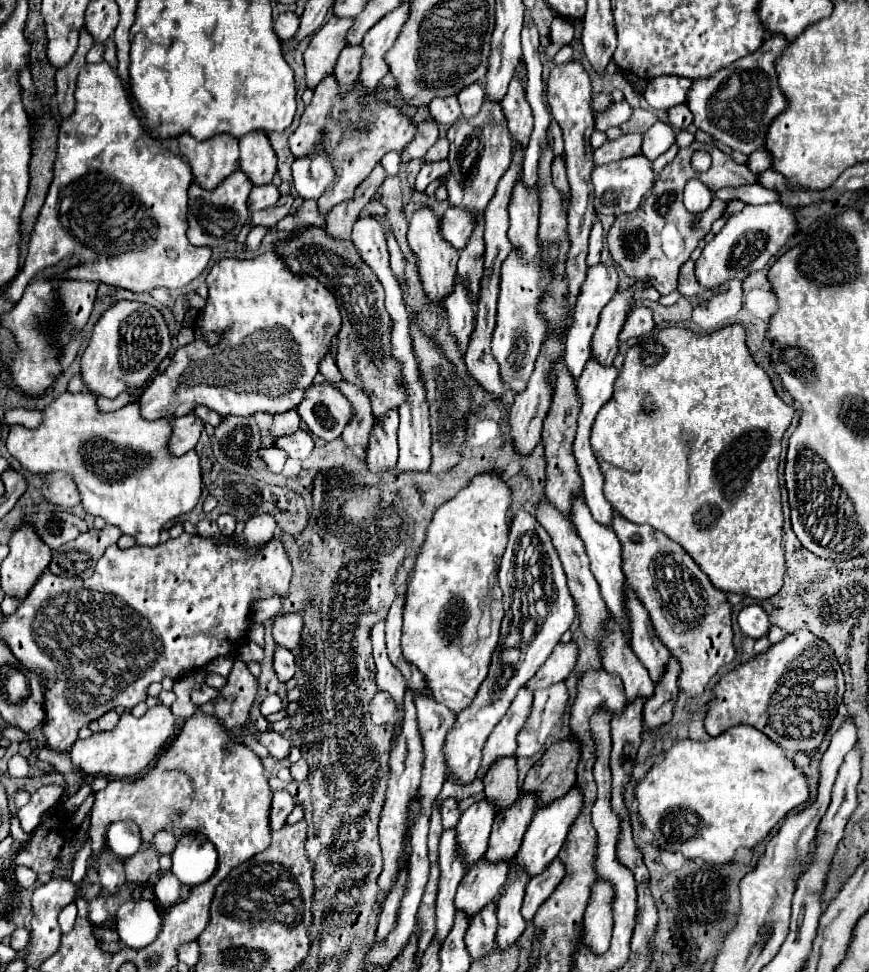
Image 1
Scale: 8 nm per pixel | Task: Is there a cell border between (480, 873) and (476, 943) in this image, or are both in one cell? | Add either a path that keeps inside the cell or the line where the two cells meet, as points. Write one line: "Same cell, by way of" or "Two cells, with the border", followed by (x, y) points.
Two cells, with the border (470, 921), (487, 904), (494, 902)

